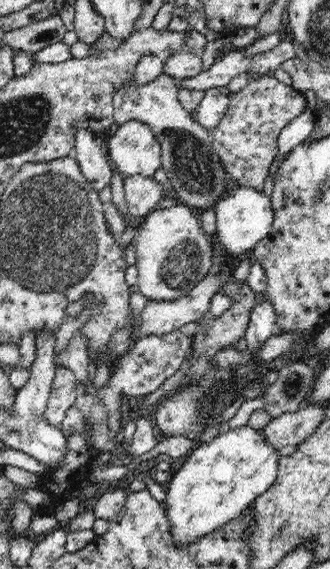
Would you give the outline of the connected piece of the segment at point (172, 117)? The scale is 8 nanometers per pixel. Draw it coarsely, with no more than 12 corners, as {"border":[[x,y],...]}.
{"border":[[163,71],[114,92],[114,122],[154,132],[168,188],[201,212],[233,186]]}

